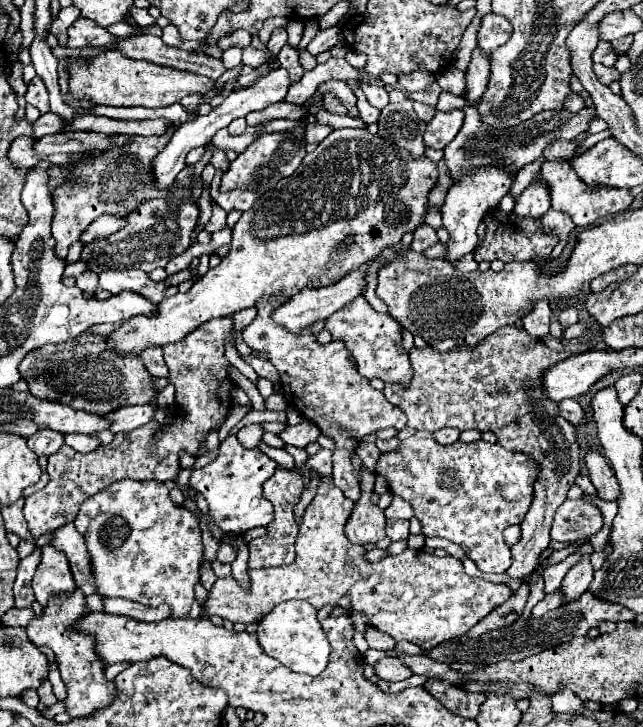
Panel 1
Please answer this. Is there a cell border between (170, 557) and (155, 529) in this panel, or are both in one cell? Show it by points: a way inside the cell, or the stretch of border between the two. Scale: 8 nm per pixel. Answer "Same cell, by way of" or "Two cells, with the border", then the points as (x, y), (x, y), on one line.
Same cell, by way of (168, 556)

